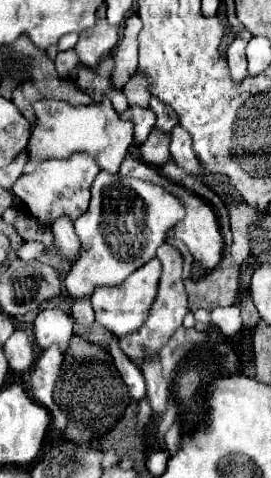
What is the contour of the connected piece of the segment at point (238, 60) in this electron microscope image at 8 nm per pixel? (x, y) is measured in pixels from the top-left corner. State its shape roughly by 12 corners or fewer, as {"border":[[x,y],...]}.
{"border":[[240,37],[226,51],[232,79],[236,83],[248,75],[246,41]]}

